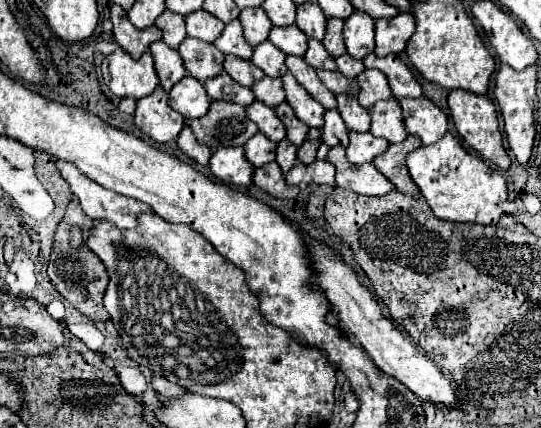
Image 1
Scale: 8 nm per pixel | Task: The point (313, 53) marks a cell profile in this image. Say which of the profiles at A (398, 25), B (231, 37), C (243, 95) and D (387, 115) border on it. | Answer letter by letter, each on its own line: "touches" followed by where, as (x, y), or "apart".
A: apart
B: apart
C: apart
D: apart

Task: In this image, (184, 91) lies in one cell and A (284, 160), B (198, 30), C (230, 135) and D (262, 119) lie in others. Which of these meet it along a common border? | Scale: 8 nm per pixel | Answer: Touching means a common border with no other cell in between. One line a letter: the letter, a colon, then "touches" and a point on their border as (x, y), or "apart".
A: apart
B: apart
C: touches (201, 115)
D: apart

